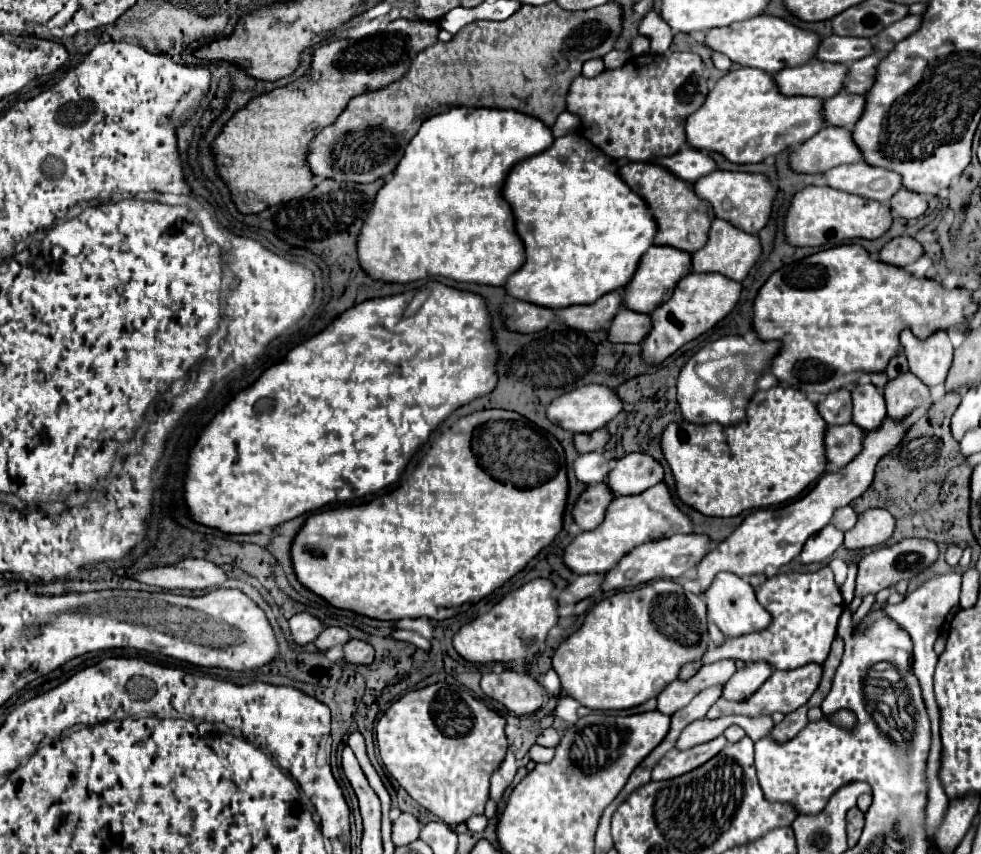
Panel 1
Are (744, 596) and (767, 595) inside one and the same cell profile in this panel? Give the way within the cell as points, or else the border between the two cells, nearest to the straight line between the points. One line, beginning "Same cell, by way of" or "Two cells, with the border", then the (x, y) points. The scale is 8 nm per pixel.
Two cells, with the border (726, 638), (759, 632), (767, 628), (767, 625), (772, 621), (770, 613), (758, 602), (755, 589)

